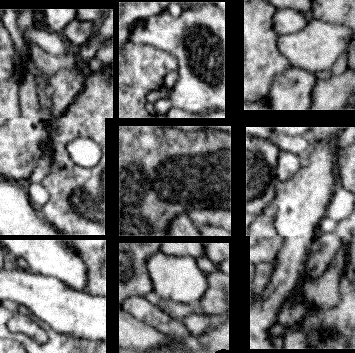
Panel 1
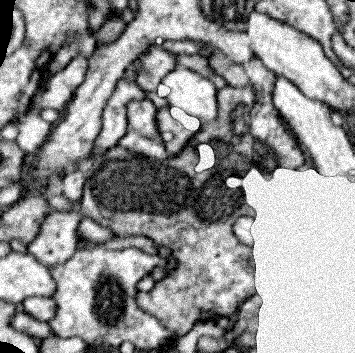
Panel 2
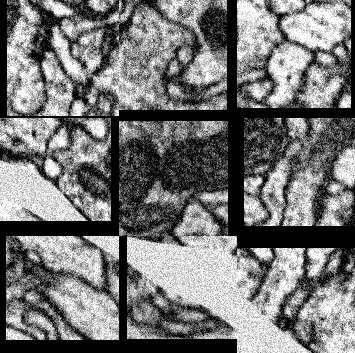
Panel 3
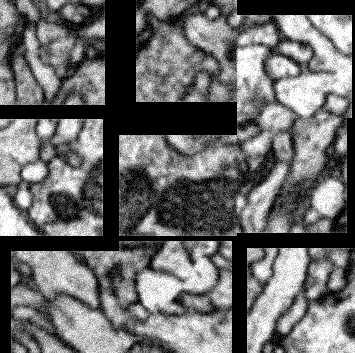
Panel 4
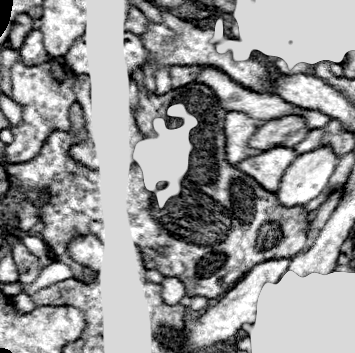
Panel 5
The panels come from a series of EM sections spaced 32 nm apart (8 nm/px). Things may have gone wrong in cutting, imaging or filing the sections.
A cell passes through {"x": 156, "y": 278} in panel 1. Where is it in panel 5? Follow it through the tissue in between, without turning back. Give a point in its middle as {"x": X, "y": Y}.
{"x": 307, "y": 177}

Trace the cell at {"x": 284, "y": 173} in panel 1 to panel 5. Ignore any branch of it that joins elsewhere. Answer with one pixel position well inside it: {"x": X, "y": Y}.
{"x": 183, "y": 75}

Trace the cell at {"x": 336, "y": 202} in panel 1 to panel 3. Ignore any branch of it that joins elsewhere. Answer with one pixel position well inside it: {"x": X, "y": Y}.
{"x": 349, "y": 165}

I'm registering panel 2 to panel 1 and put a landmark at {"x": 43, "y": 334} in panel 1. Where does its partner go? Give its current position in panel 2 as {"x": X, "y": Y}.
{"x": 333, "y": 44}

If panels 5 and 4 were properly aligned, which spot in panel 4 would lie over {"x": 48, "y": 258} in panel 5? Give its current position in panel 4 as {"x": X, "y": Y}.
{"x": 62, "y": 70}

